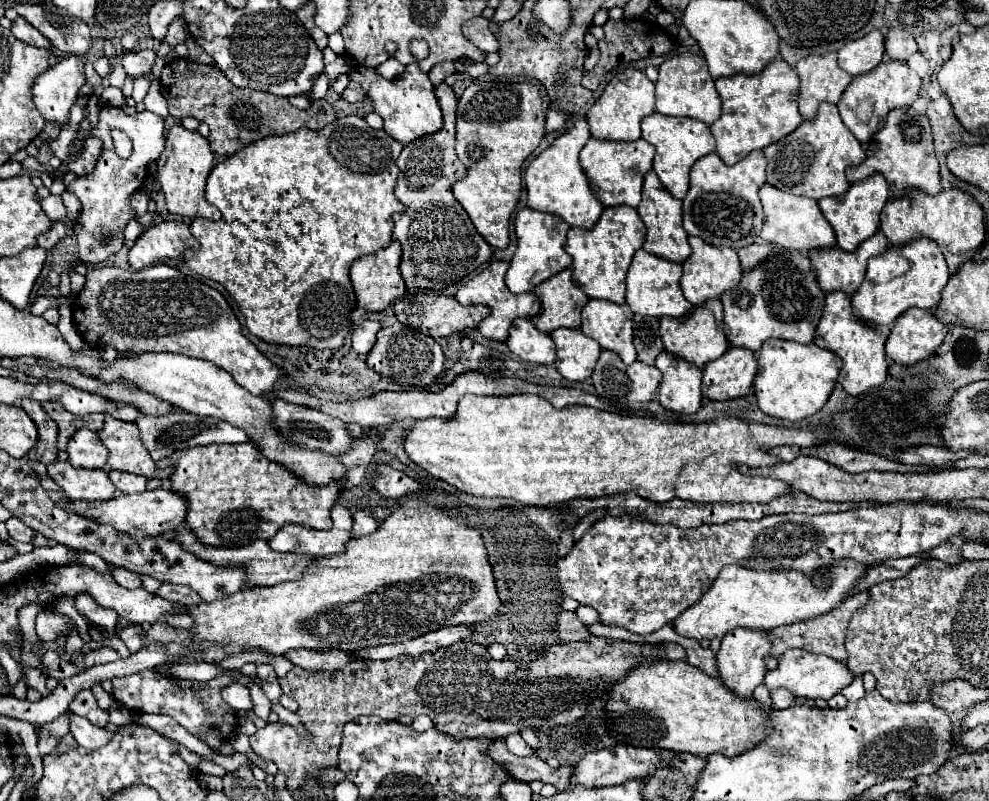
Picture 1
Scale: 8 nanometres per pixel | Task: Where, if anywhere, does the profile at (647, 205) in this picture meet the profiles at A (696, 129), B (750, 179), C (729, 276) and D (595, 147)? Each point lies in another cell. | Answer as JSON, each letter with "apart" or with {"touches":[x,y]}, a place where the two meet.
{"A":{"touches":[664,186]},"B":{"touches":[681,219]},"C":{"touches":[690,248]},"D":{"touches":[641,188]}}

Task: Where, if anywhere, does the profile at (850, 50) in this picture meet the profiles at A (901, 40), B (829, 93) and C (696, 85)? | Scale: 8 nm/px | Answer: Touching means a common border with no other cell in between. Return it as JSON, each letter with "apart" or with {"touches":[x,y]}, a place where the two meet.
{"A":{"touches":[884,45]},"B":{"touches":[842,68]},"C":"apart"}

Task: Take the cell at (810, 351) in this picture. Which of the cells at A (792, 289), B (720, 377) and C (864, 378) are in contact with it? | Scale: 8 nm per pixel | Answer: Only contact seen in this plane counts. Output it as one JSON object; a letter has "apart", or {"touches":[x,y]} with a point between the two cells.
{"A":{"touches":[784,339]},"B":{"touches":[756,372]},"C":{"touches":[833,355]}}

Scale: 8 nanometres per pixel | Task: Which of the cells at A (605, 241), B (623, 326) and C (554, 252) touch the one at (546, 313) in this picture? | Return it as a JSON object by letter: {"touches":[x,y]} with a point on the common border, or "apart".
{"A":{"touches":[578,286]},"B":{"touches":[580,312]},"C":{"touches":[550,277]}}

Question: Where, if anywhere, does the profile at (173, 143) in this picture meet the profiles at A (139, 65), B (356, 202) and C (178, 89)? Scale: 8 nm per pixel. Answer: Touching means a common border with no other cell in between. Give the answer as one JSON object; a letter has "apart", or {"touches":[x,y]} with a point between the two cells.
{"A":"apart","B":{"touches":[204,192]},"C":{"touches":[210,147]}}

